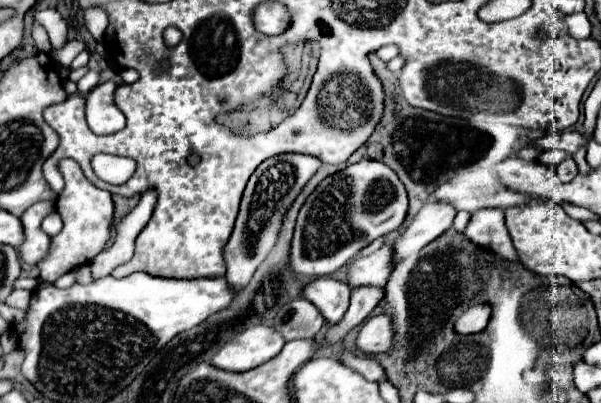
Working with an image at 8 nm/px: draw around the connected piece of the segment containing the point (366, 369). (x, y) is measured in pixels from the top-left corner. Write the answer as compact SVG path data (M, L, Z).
M342 347L340 361L345 366L357 370L359 374L363 374L363 376L365 376L367 380L371 380L371 382L379 382L379 380L385 376L381 364L379 364L373 356L357 356Z

